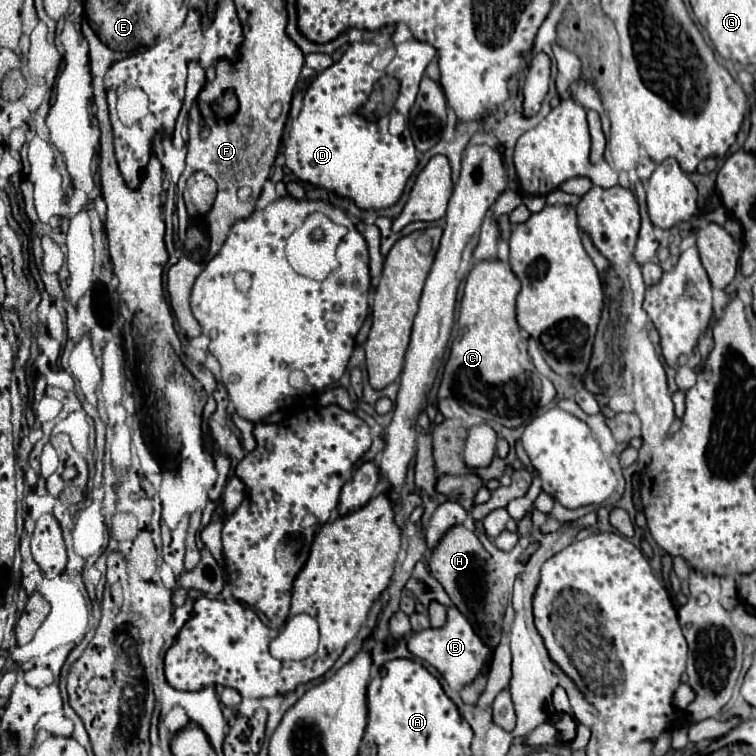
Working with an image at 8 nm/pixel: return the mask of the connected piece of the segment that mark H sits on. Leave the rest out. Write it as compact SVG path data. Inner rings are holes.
M454 525L446 531L446 535L438 541L438 545L432 549L426 565L430 567L432 575L442 583L444 591L450 595L454 607L470 621L474 627L474 633L490 647L490 651L496 651L502 639L502 601L490 601L488 597L488 581L486 581L486 559L490 555L486 553L480 539L468 531L464 525Z

